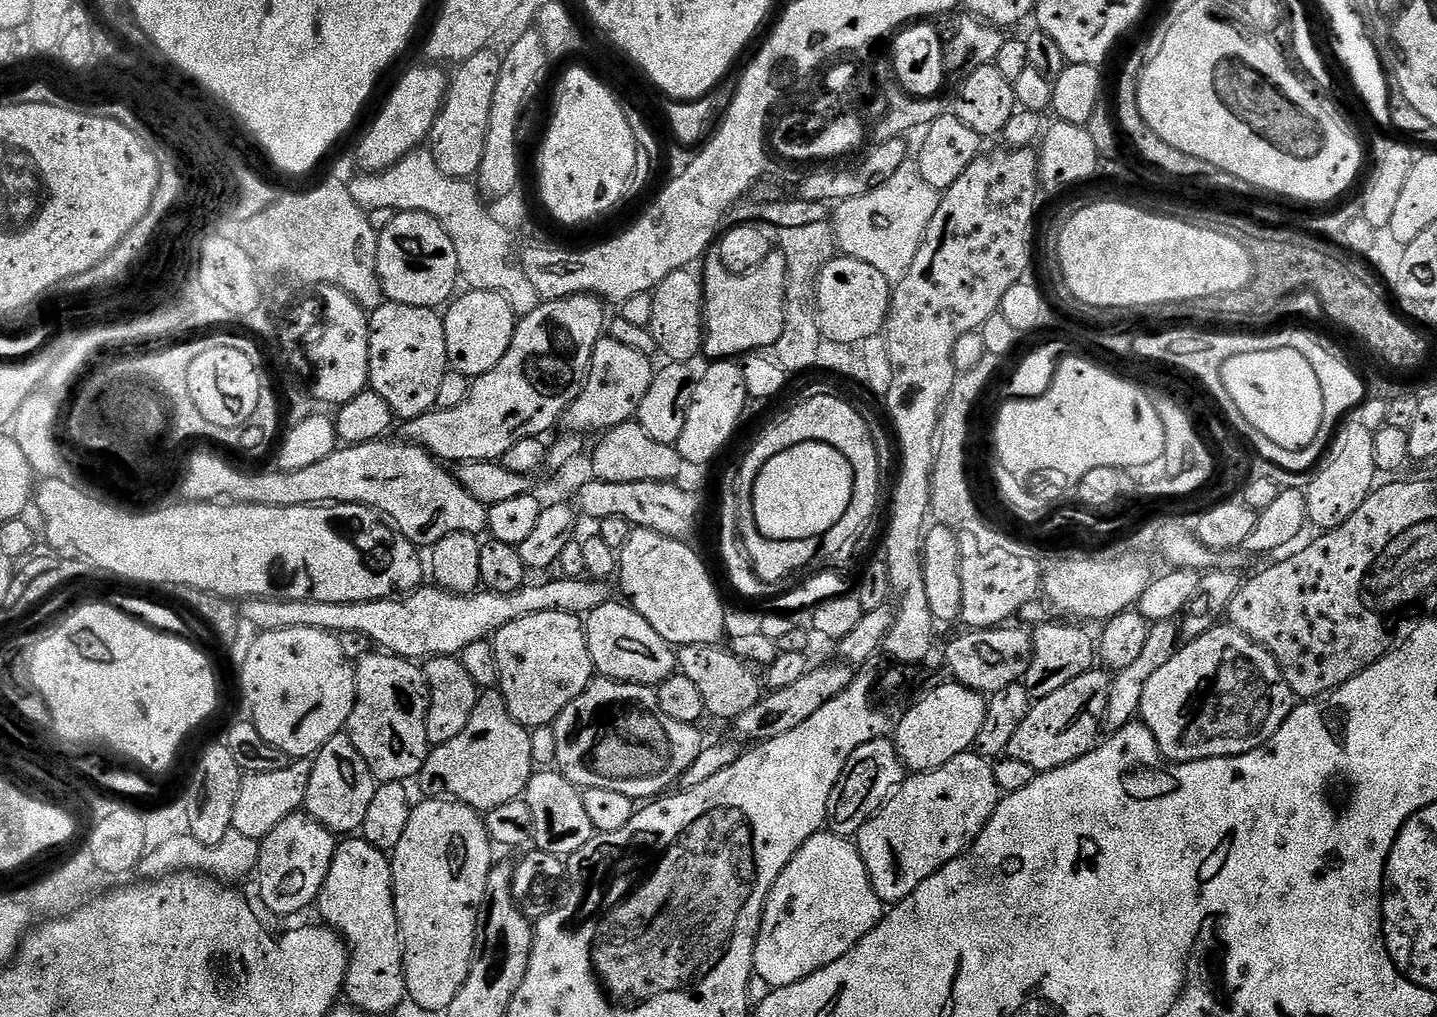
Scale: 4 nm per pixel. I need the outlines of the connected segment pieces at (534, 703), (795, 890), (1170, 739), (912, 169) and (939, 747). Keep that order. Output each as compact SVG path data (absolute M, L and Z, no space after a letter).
M543 612L530 614L521 620L502 626L496 633L492 645L498 658L500 682L498 690L504 695L510 714L523 728L546 728L555 725L557 718L578 698L594 679L592 655L588 649L588 638L581 617L565 612Z
M827 830L815 832L800 847L798 854L790 858L782 874L778 874L778 882L774 882L766 898L752 963L755 975L766 978L771 988L802 982L802 978L810 978L810 974L830 966L830 962L838 962L842 954L854 950L854 946L884 919L885 911L886 905L878 898L866 862L862 862L862 854L855 843L847 836L835 836Z
M1217 626L1198 639L1187 641L1166 666L1151 675L1142 693L1138 716L1150 734L1154 734L1165 760L1173 764L1189 764L1219 756L1241 756L1261 748L1267 740L1274 738L1293 707L1292 691L1276 659L1237 628Z
M906 162L890 179L877 183L871 192L839 201L834 208L834 231L839 251L866 262L889 282L901 280L914 266L930 218L940 205L941 193L922 178L915 163Z
M955 682L940 684L933 692L928 692L904 717L896 728L894 743L905 769L917 772L932 772L946 766L950 758L969 751L982 730L986 718L988 701L981 693L970 690Z

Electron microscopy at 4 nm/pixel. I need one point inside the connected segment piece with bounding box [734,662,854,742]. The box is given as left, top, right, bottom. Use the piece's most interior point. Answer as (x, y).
(778, 712)

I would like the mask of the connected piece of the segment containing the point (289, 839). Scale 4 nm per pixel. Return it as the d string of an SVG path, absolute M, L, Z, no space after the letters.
M301 810L295 812L290 818L286 818L282 822L278 822L278 826L274 826L274 830L270 830L270 834L260 841L260 863L258 865L258 877L260 876L260 900L273 912L276 916L296 916L299 912L304 912L308 907L315 905L320 898L320 891L326 882L326 874L330 874L330 862L336 853L337 837L326 826L322 826L314 817L308 815L307 811Z

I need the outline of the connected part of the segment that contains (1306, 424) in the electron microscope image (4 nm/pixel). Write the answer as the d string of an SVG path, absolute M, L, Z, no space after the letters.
M1292 348L1266 350L1265 353L1238 354L1226 361L1221 369L1221 380L1226 392L1234 400L1242 412L1242 417L1250 422L1255 430L1261 431L1267 438L1289 452L1299 452L1308 448L1316 440L1318 430L1322 426L1323 398L1318 377L1310 362Z

